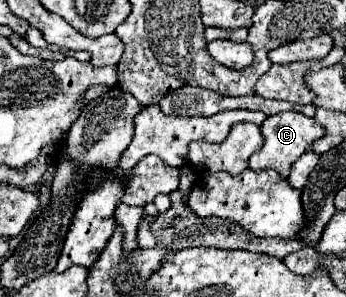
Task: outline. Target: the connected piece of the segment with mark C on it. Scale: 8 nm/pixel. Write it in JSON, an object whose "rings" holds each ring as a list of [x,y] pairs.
{"rings":[[[288,111],[288,113],[266,117],[266,121],[262,123],[262,135],[264,135],[264,147],[250,157],[248,167],[250,169],[274,169],[282,179],[286,179],[290,175],[292,163],[310,147],[310,141],[324,135],[324,129],[314,119],[302,113],[296,113],[296,111]]]}

